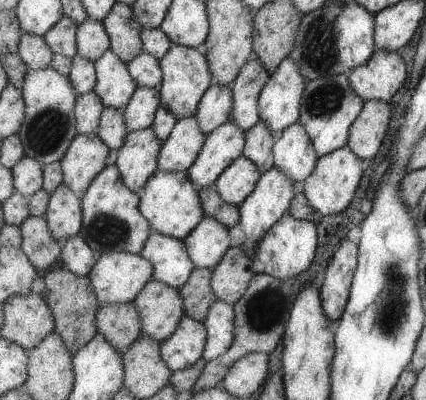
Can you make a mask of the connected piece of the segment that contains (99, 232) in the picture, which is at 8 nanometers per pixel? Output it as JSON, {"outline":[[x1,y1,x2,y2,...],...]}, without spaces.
{"outline":[[111,164,95,178,91,187,82,195,84,224,81,235,98,256,111,252,140,254,154,232,150,221,141,211,142,196,123,181,122,171]]}

